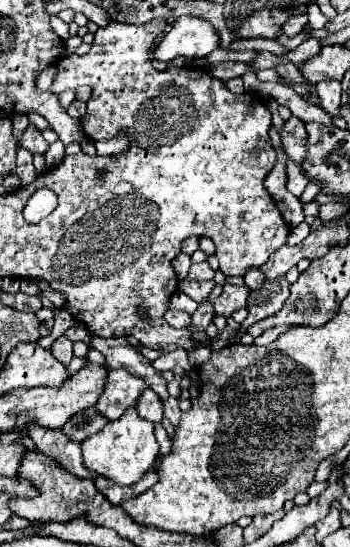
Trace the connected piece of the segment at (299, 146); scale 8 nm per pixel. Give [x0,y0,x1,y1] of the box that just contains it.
[280,117,308,165]

